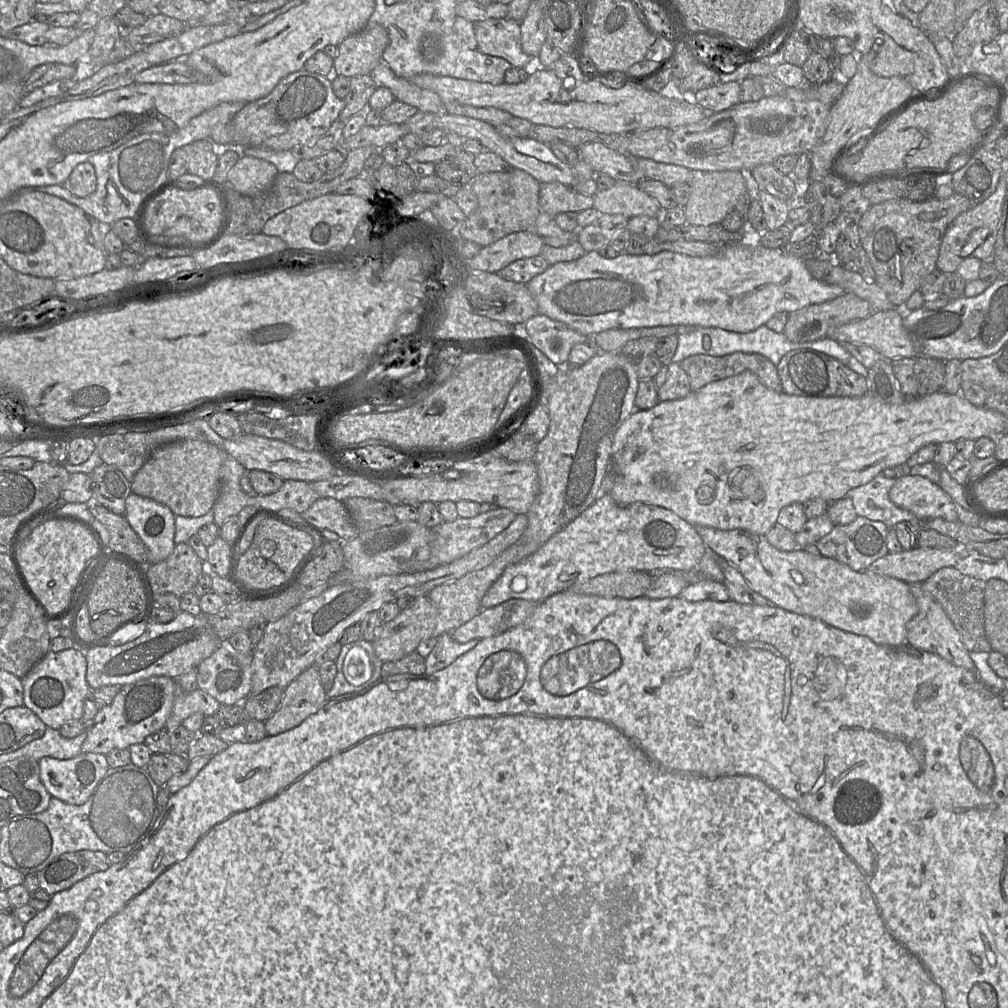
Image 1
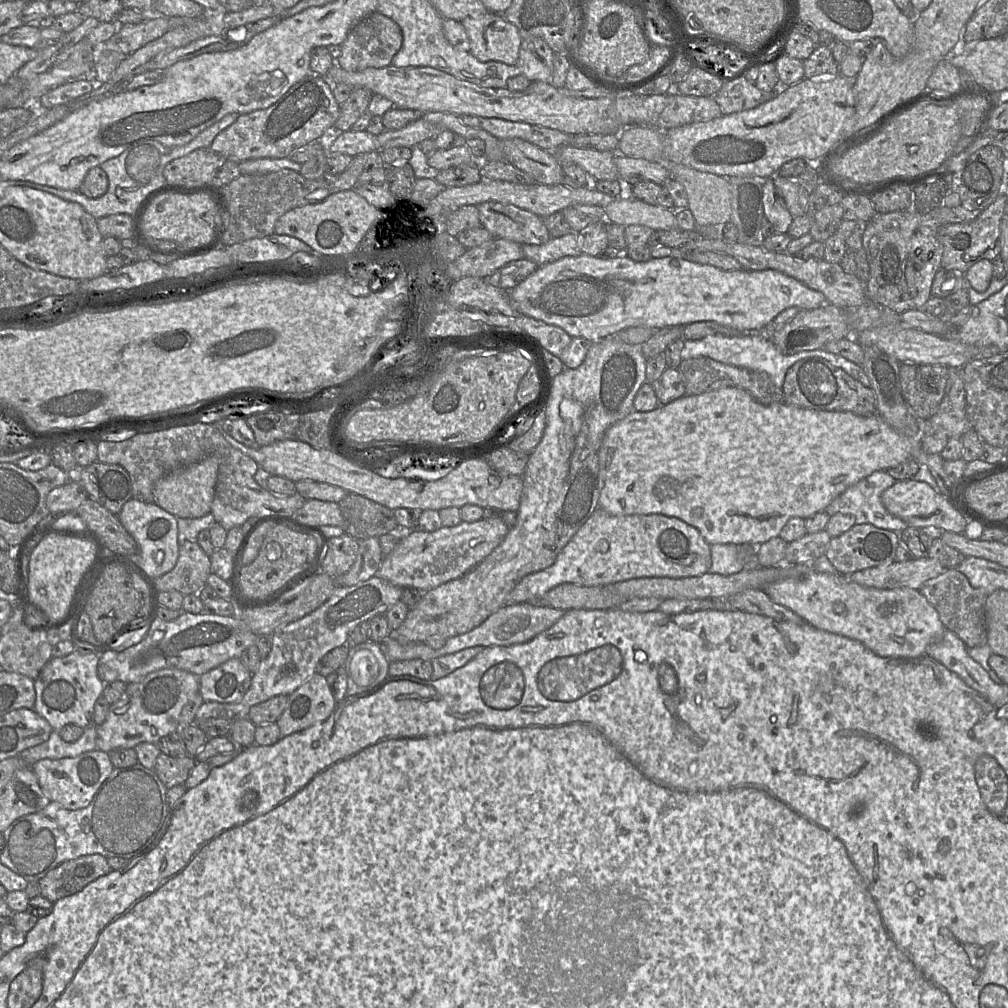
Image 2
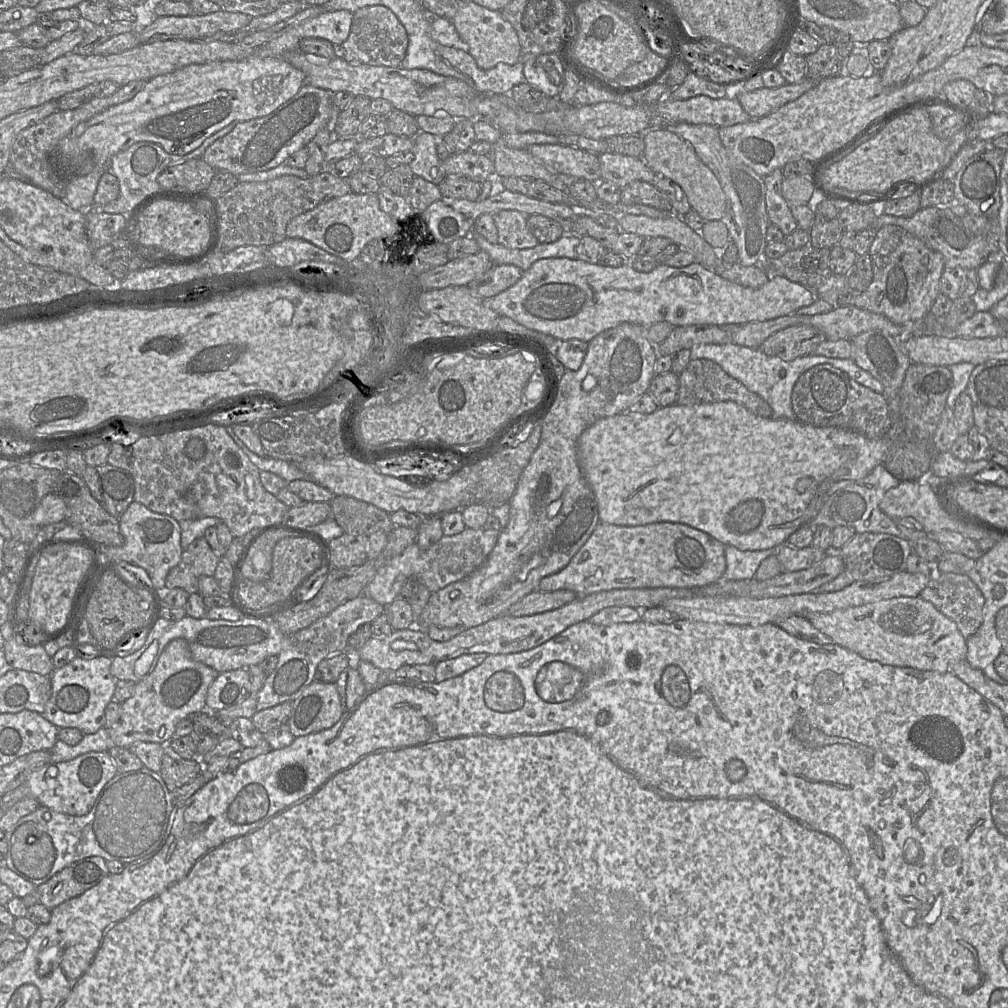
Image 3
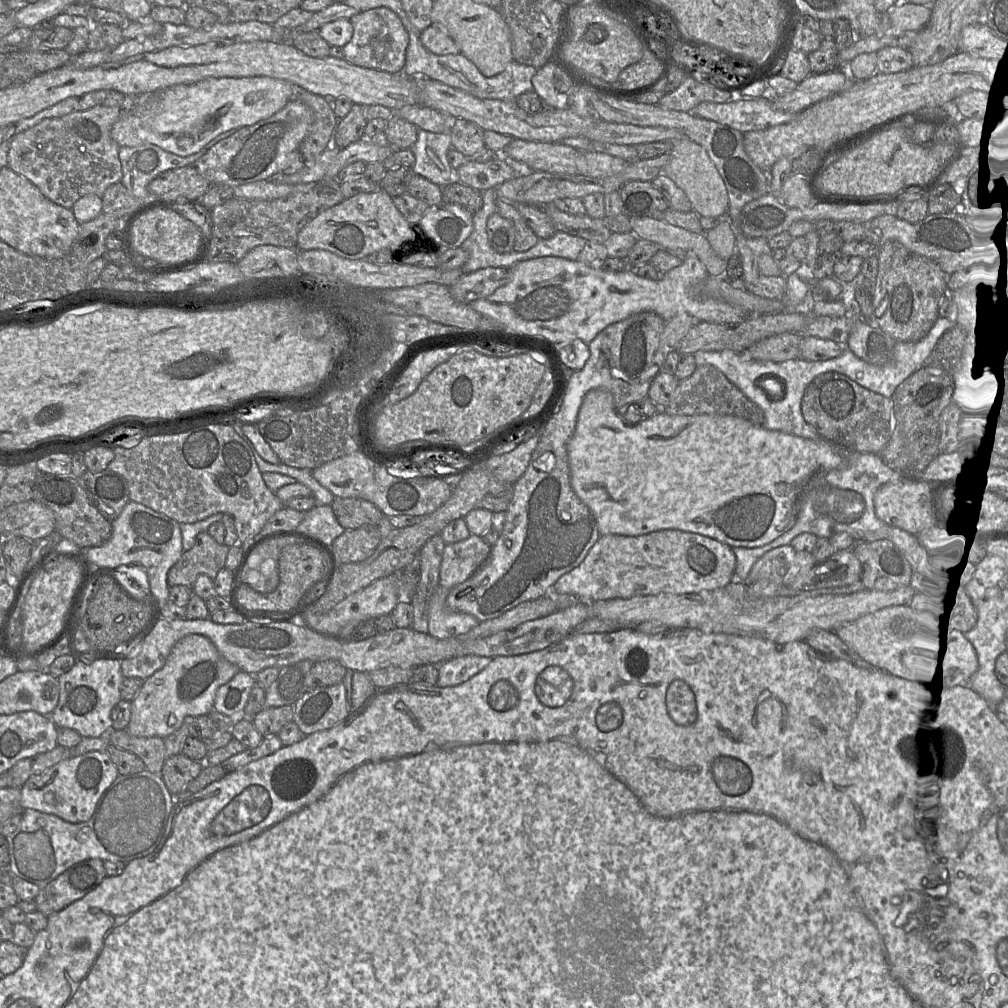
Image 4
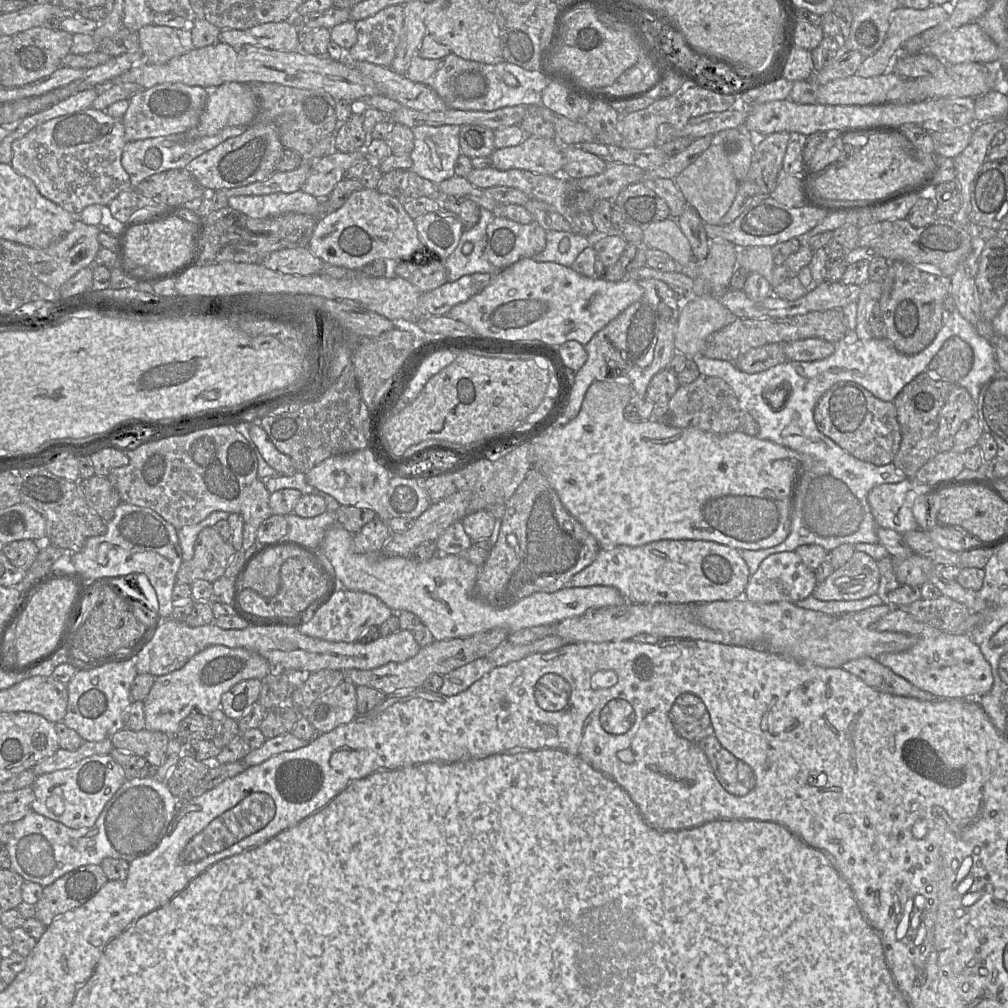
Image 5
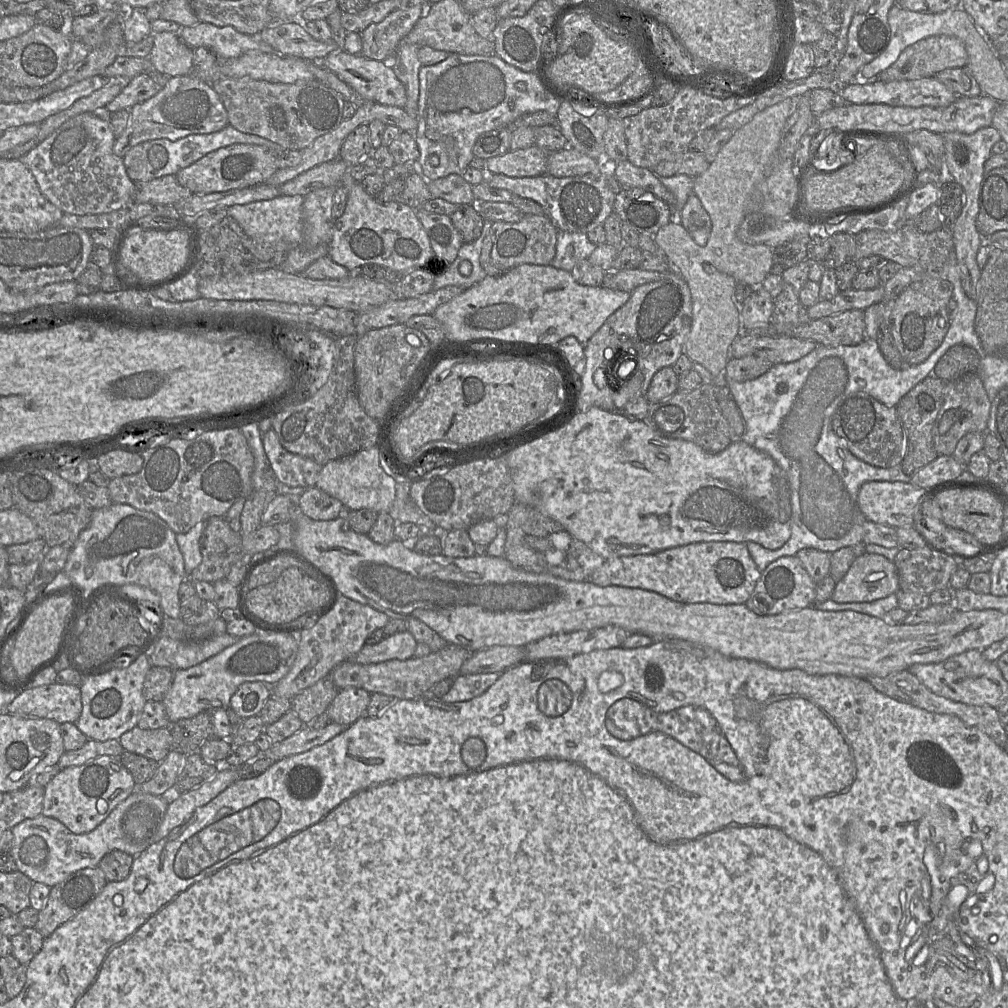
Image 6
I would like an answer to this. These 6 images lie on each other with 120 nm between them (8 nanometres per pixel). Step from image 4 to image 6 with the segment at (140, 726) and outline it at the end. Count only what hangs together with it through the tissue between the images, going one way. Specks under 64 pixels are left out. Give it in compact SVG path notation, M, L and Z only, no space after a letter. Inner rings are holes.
M257 631L239 641L218 654L187 669L174 670L174 678L170 689L162 699L167 716L171 723L182 718L190 718L203 711L215 709L229 709L230 699L237 688L244 682L262 681L269 686L275 685L290 670L298 650L298 638L293 633L263 632Z

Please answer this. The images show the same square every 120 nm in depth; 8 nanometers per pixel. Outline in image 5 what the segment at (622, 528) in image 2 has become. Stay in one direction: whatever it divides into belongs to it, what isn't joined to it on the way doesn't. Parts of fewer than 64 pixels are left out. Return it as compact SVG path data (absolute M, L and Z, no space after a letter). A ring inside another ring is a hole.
M665 539L642 546L618 545L611 549L600 548L595 560L572 576L566 587L610 586L617 589L628 603L696 604L741 598L749 578L749 568L735 548L706 540Z

